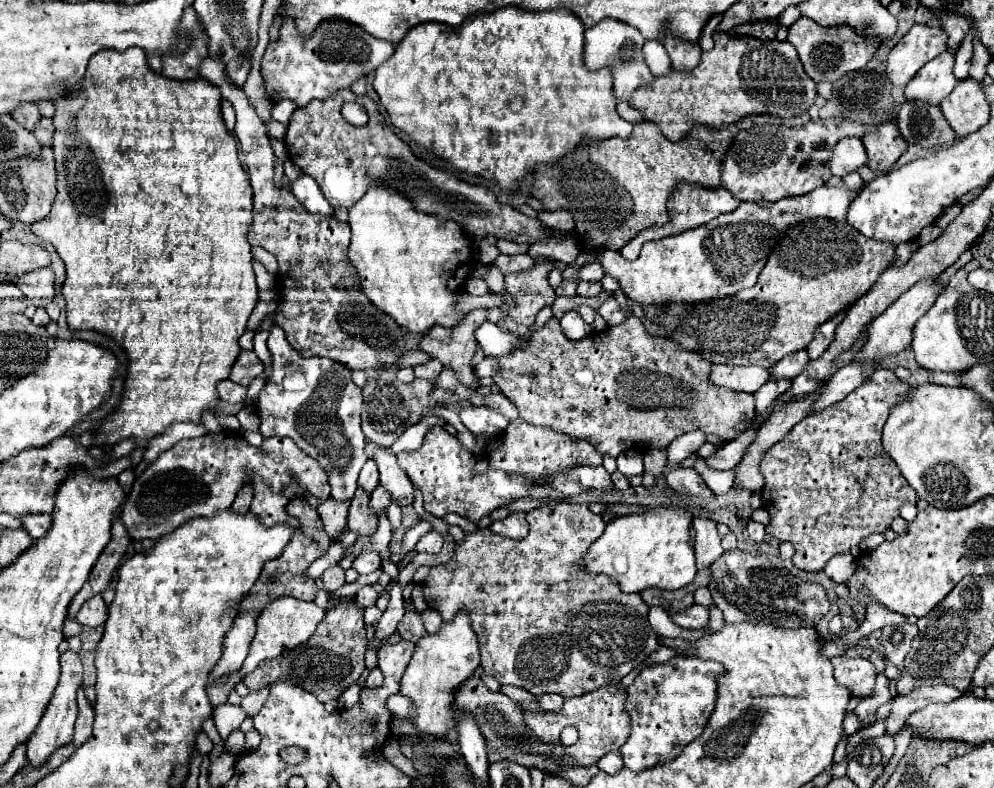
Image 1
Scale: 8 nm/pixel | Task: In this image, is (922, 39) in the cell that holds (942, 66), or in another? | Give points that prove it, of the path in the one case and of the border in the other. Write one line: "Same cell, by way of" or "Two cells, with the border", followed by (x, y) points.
Two cells, with the border (905, 87), (916, 76), (918, 70), (921, 70), (930, 60), (934, 60), (934, 58), (937, 58), (949, 49)

